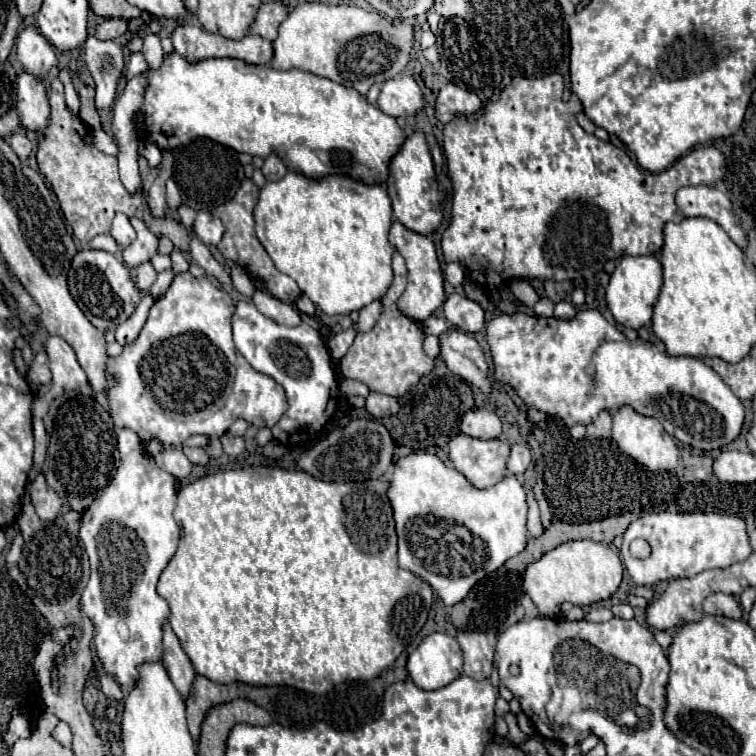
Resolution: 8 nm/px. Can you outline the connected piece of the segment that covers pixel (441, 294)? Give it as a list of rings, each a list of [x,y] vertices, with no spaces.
[[[393,221],[391,231],[389,231],[389,243],[395,247],[397,253],[401,253],[401,257],[405,257],[407,263],[407,271],[409,271],[409,279],[407,279],[407,289],[399,299],[399,309],[407,315],[413,317],[415,321],[425,321],[429,319],[435,309],[439,309],[445,303],[445,291],[443,291],[443,275],[441,275],[441,267],[439,267],[439,259],[435,253],[435,245],[431,243],[429,237],[419,235],[409,231],[407,227],[403,227],[399,221]]]

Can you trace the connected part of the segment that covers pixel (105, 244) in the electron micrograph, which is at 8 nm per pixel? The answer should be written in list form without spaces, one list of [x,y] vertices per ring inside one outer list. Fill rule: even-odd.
[[[111,235],[93,237],[93,241],[89,241],[89,249],[97,249],[97,251],[107,251],[107,253],[119,255],[119,247],[117,247],[117,243],[115,243],[115,239]]]

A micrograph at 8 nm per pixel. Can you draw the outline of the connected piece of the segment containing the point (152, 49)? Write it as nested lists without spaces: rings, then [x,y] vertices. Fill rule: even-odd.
[[[147,35],[143,41],[143,51],[141,51],[149,63],[151,69],[159,69],[163,61],[163,49],[161,49],[161,39],[159,35]]]

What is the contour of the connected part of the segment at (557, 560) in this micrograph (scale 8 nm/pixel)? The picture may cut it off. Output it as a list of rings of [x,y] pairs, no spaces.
[[[569,541],[545,553],[531,565],[527,565],[523,589],[537,605],[541,617],[559,617],[561,603],[569,601],[573,605],[585,607],[597,601],[605,601],[611,595],[615,595],[621,581],[623,581],[623,563],[617,551],[613,551],[607,543]]]

